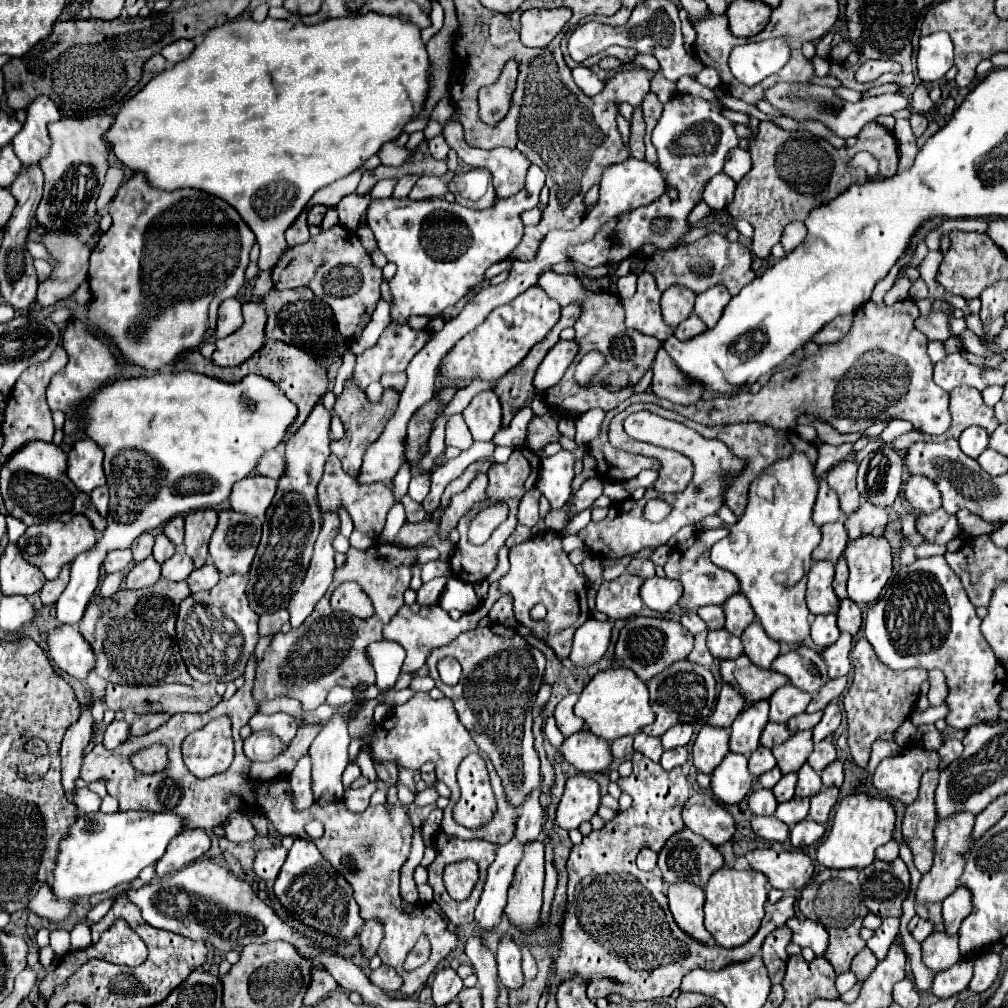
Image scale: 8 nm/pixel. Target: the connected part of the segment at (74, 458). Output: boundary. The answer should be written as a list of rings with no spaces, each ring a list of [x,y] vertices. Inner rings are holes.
[[[89,438],[77,440],[67,458],[67,476],[81,492],[91,492],[105,484],[105,474],[101,468],[103,452]]]

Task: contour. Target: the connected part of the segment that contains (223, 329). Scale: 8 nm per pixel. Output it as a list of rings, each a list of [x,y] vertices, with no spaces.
[[[229,298],[219,306],[219,318],[217,318],[217,338],[225,338],[243,324],[241,316],[241,302],[237,298]]]

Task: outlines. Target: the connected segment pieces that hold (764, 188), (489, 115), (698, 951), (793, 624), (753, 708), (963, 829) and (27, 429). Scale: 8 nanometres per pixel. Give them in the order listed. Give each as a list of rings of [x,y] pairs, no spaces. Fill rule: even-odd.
[[[759,122],[757,134],[749,142],[749,152],[753,158],[753,168],[737,184],[733,202],[725,208],[733,218],[747,220],[753,228],[751,250],[755,256],[765,258],[767,252],[781,240],[783,228],[791,220],[805,220],[809,212],[825,206],[845,192],[853,184],[865,180],[863,170],[849,168],[847,162],[859,152],[869,150],[879,160],[881,178],[889,178],[897,172],[899,148],[891,132],[887,132],[877,122],[865,124],[859,134],[859,142],[853,148],[833,148],[827,140],[811,136],[809,132],[787,132],[773,122]]]
[[[511,58],[505,62],[505,68],[503,68],[499,80],[495,84],[479,90],[479,118],[481,118],[481,122],[485,122],[487,126],[495,126],[509,112],[517,76],[519,76],[519,68],[517,68],[517,62]]]
[[[633,752],[631,762],[633,762],[631,776],[619,778],[617,784],[621,792],[633,798],[633,806],[625,812],[619,812],[601,830],[593,830],[589,836],[585,836],[581,844],[571,848],[571,854],[567,858],[567,872],[569,872],[567,890],[569,892],[567,892],[567,908],[563,916],[563,928],[561,928],[563,944],[561,944],[561,954],[555,966],[557,966],[557,976],[561,980],[569,980],[573,976],[585,978],[589,1000],[595,1000],[599,996],[607,996],[613,992],[623,994],[625,998],[631,998],[631,1000],[655,1000],[655,998],[671,996],[681,986],[683,976],[693,968],[717,970],[717,968],[725,968],[725,964],[731,964],[733,960],[749,960],[749,956],[761,954],[763,940],[775,928],[783,926],[789,918],[793,918],[795,894],[787,894],[777,904],[769,904],[769,902],[765,904],[765,918],[761,922],[759,932],[753,936],[753,940],[745,942],[741,948],[697,944],[697,940],[685,936],[685,932],[677,928],[677,922],[673,920],[673,914],[667,908],[663,878],[659,874],[639,872],[635,858],[641,848],[651,848],[659,853],[669,836],[685,828],[681,810],[689,798],[689,782],[681,772],[681,768],[673,768],[671,772],[665,772],[661,764],[651,762],[647,756],[641,756],[639,752]]]
[[[793,452],[793,456],[777,460],[775,464],[771,464],[771,468],[765,468],[765,472],[757,476],[757,480],[753,480],[753,484],[749,486],[749,500],[743,516],[735,526],[731,526],[729,536],[719,540],[711,550],[711,562],[733,572],[739,578],[741,590],[749,598],[765,632],[779,642],[801,644],[809,636],[811,612],[805,602],[805,560],[811,560],[813,548],[821,542],[821,528],[811,520],[817,490],[819,478],[815,476],[815,464],[807,458],[807,454]]]
[[[769,700],[747,704],[747,708],[737,716],[731,726],[731,752],[739,752],[751,756],[751,752],[759,746],[759,736],[769,722]]]
[[[959,812],[947,820],[939,820],[935,828],[935,858],[931,864],[931,870],[923,874],[919,888],[917,888],[917,900],[927,904],[927,902],[937,902],[945,900],[957,886],[959,886],[959,876],[963,872],[965,856],[969,848],[973,846],[973,824],[975,816],[969,812]]]
[[[57,346],[53,356],[47,362],[35,364],[33,368],[27,368],[19,376],[19,380],[17,380],[17,384],[9,396],[9,402],[5,408],[5,418],[1,424],[1,434],[5,438],[3,456],[11,456],[13,452],[17,452],[21,446],[25,446],[31,440],[43,440],[43,442],[53,440],[53,420],[51,420],[51,410],[47,406],[47,400],[45,400],[45,392],[49,388],[49,380],[61,368],[65,368],[65,364],[67,364],[67,352],[61,346]]]

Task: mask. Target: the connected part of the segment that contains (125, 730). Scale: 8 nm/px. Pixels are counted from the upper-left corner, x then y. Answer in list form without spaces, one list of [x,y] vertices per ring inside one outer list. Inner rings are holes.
[[[123,718],[123,720],[113,720],[113,722],[105,728],[105,738],[103,738],[105,748],[117,748],[119,744],[123,744],[123,742],[129,738],[129,732],[131,732],[131,724],[129,724],[127,718]]]

